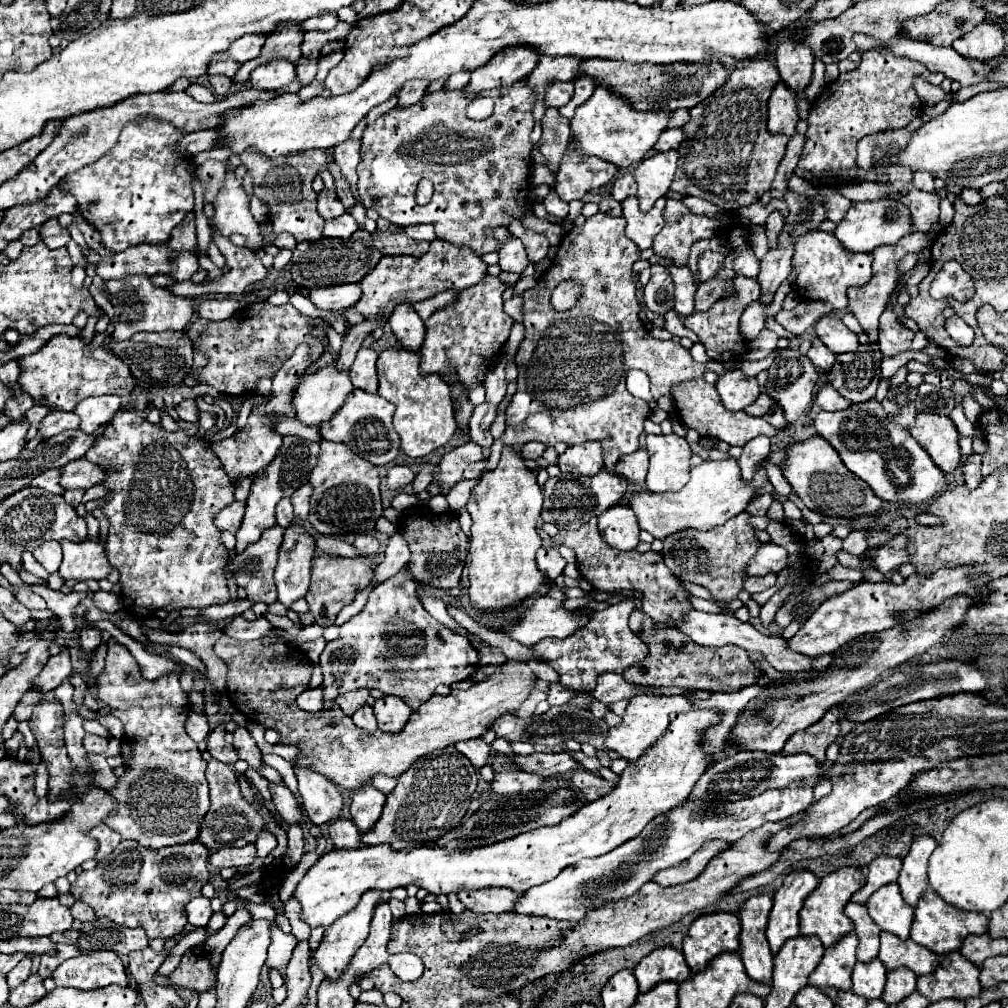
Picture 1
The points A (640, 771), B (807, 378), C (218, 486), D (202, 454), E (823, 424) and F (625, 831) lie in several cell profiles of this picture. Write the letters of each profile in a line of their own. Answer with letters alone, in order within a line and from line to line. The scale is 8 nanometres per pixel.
A F
B
C D
E

